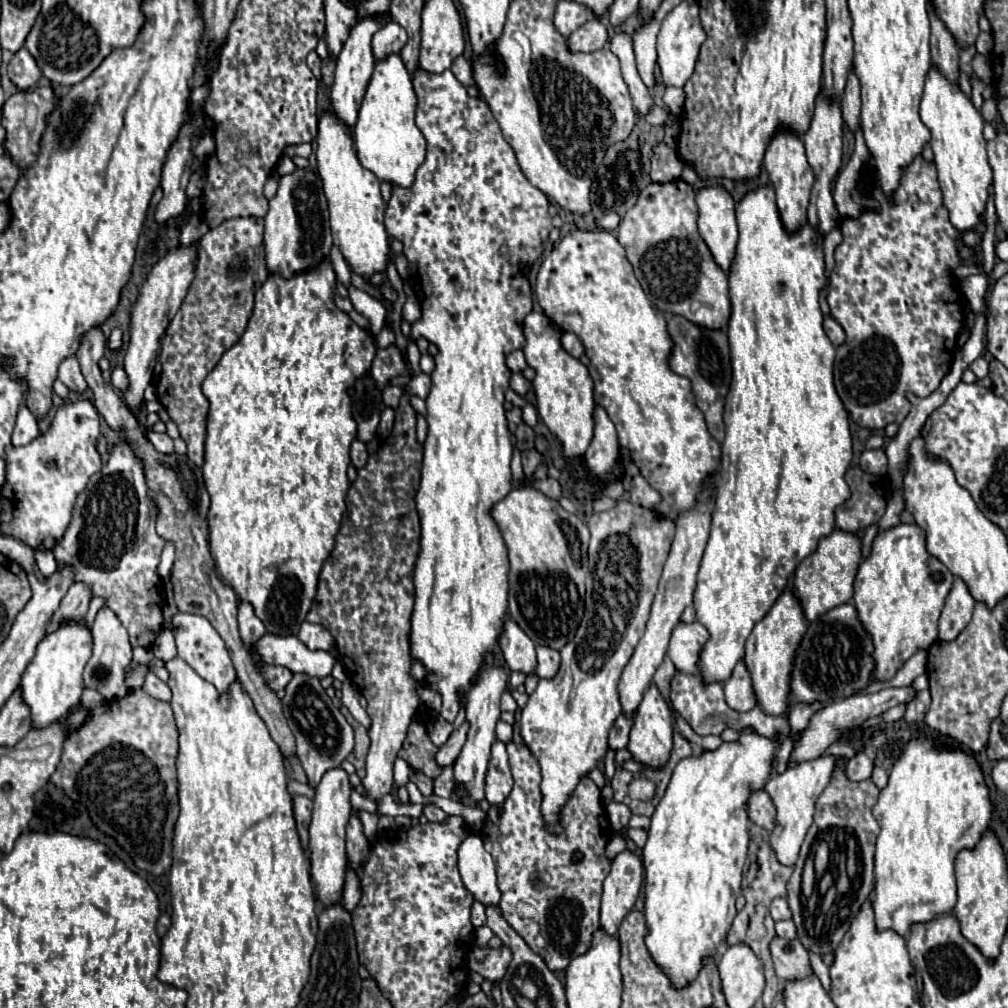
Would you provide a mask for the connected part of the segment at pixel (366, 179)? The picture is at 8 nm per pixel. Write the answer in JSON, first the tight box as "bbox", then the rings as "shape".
{"bbox":[317,112,389,278],"shape":[[[331,112],[323,114],[319,120],[317,170],[329,202],[333,242],[341,248],[347,264],[363,278],[369,278],[375,272],[383,272],[387,266],[389,244],[383,224],[387,206],[379,192],[379,180],[373,172],[367,172],[359,164],[349,128],[345,128]]]}

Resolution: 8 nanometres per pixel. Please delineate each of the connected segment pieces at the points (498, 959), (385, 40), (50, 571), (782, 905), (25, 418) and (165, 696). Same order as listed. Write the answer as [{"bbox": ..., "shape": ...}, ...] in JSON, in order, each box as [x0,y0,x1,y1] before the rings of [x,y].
[{"bbox":[467,946,511,984],"shape":[[[473,946],[467,954],[469,968],[473,972],[481,974],[491,984],[503,980],[505,972],[507,972],[507,966],[509,966],[509,960],[511,960],[511,952],[505,946],[501,946],[499,950],[491,950],[491,948],[485,950],[485,948]]]},{"bbox":[373,22,407,60],"shape":[[[387,22],[379,32],[373,36],[373,56],[375,60],[385,60],[391,54],[399,54],[407,44],[407,32],[397,22]]]},{"bbox":[35,550,57,578],"shape":[[[37,550],[37,552],[35,552],[35,560],[37,560],[39,572],[41,572],[43,578],[55,574],[55,570],[57,570],[57,562],[55,562],[51,550]]]},{"bbox":[769,898,791,920],"shape":[[[775,898],[769,904],[769,914],[771,914],[773,920],[789,920],[791,912],[789,912],[789,906],[787,906],[787,898]]]},{"bbox":[11,406,39,446],"shape":[[[21,406],[19,414],[17,414],[17,424],[15,424],[11,442],[15,446],[23,446],[23,444],[29,444],[31,440],[35,440],[37,436],[39,436],[39,428],[37,428],[35,416],[25,406]]]},{"bbox":[143,672,171,702],"shape":[[[153,672],[147,674],[145,684],[143,684],[143,690],[145,690],[147,694],[151,694],[153,698],[157,698],[157,700],[171,702],[171,688],[169,688],[165,682],[161,682]]]}]

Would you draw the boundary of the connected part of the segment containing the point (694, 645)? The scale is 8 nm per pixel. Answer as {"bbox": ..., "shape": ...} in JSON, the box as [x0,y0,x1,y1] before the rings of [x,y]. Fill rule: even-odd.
{"bbox":[667,622,707,674],"shape":[[[679,622],[671,634],[667,654],[679,672],[699,674],[699,652],[703,652],[703,644],[707,644],[707,628],[703,624]]]}

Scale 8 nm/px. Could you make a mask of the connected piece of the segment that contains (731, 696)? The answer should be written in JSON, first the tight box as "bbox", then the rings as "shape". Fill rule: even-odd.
{"bbox":[723,662,757,712],"shape":[[[739,662],[735,666],[731,678],[723,684],[723,688],[725,688],[725,700],[733,710],[747,712],[747,710],[755,708],[757,700],[755,700],[755,694],[753,694],[751,676],[749,676],[743,662]]]}

